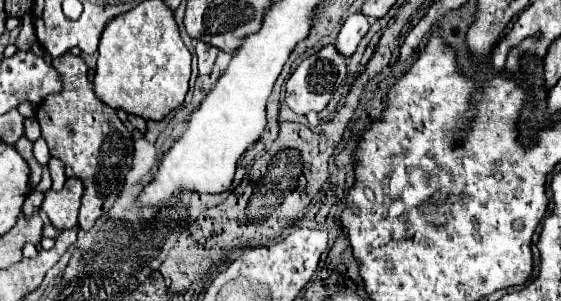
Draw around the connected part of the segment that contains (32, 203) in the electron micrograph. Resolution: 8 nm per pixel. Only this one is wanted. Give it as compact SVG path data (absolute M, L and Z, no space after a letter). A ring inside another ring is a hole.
M32 190L32 194L28 194L28 198L26 198L24 206L22 206L22 212L24 212L26 216L36 214L36 212L40 210L42 200L44 200L44 192L40 192L40 190Z

